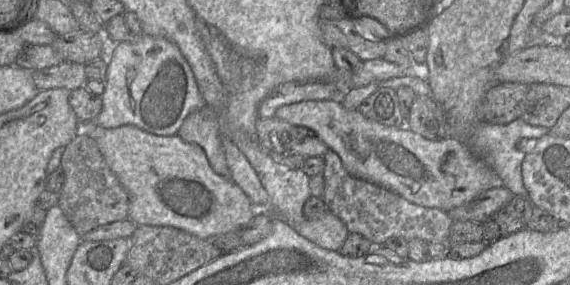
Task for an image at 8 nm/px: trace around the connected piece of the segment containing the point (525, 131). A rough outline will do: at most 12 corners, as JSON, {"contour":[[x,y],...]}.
{"contour":[[522,118],[500,125],[480,121],[469,138],[503,186],[529,199],[523,183],[523,139],[549,128]]}

